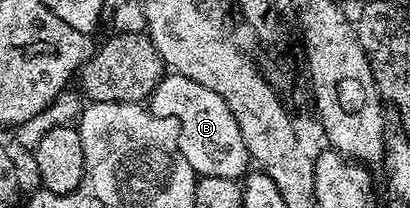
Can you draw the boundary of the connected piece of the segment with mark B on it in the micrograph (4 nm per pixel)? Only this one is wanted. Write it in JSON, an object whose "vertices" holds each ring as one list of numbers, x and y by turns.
{"vertices":[[168,73,152,90,150,110,157,119,173,119,180,126,176,143,174,139,175,150,195,169,197,176,239,180,249,170,250,156,234,113,230,113,226,101,222,101,214,89,206,89,206,85,190,81,190,77]]}

